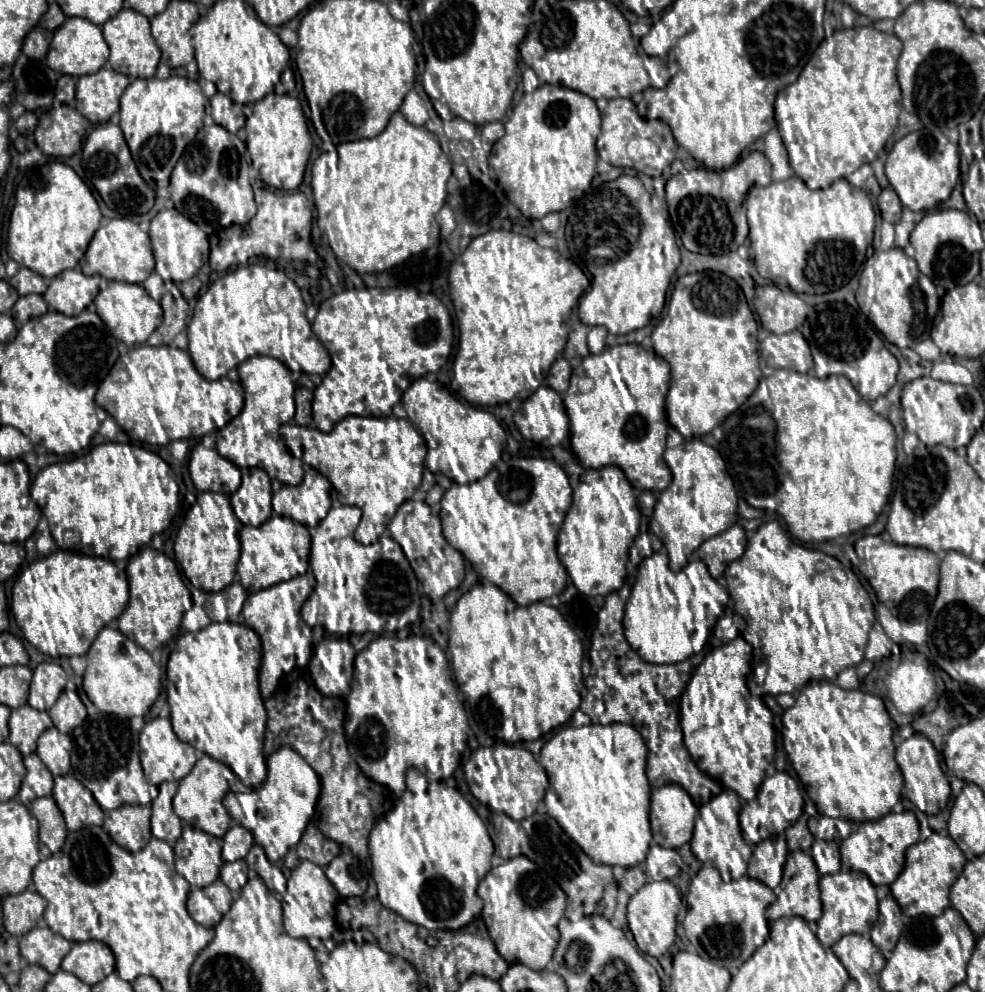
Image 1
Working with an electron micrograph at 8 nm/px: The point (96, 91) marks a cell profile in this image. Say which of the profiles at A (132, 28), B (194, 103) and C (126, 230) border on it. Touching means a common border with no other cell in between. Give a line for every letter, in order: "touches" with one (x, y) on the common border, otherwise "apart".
A: touches (119, 72)
B: touches (121, 95)
C: apart

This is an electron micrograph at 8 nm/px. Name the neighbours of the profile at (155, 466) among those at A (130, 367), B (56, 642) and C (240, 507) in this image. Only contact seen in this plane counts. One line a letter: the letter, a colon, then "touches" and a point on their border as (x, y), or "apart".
A: touches (137, 443)
B: touches (88, 555)
C: apart

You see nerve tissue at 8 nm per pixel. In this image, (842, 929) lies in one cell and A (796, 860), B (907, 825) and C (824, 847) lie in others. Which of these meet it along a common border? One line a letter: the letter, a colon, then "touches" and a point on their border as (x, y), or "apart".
A: touches (820, 900)
B: touches (864, 874)
C: touches (831, 873)

